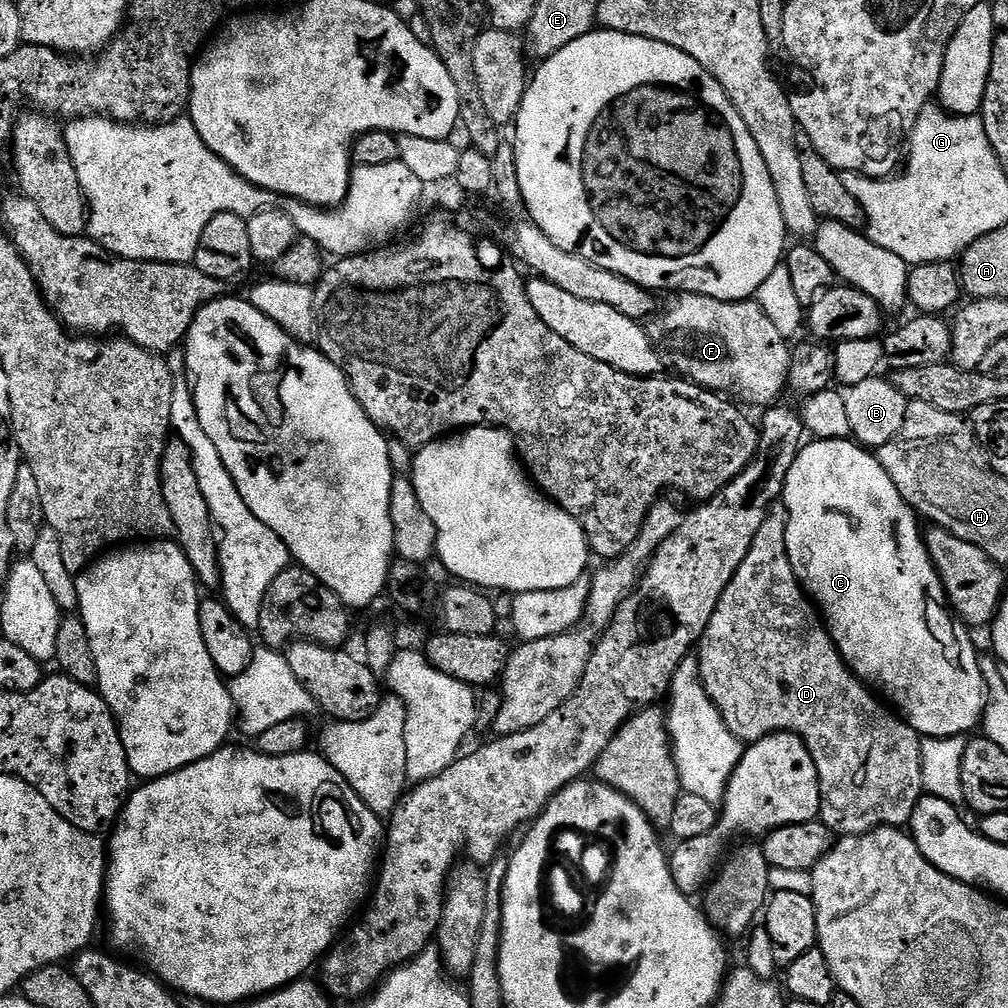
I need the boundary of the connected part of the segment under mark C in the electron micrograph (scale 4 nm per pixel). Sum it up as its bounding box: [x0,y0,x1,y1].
[782,439,988,737]

